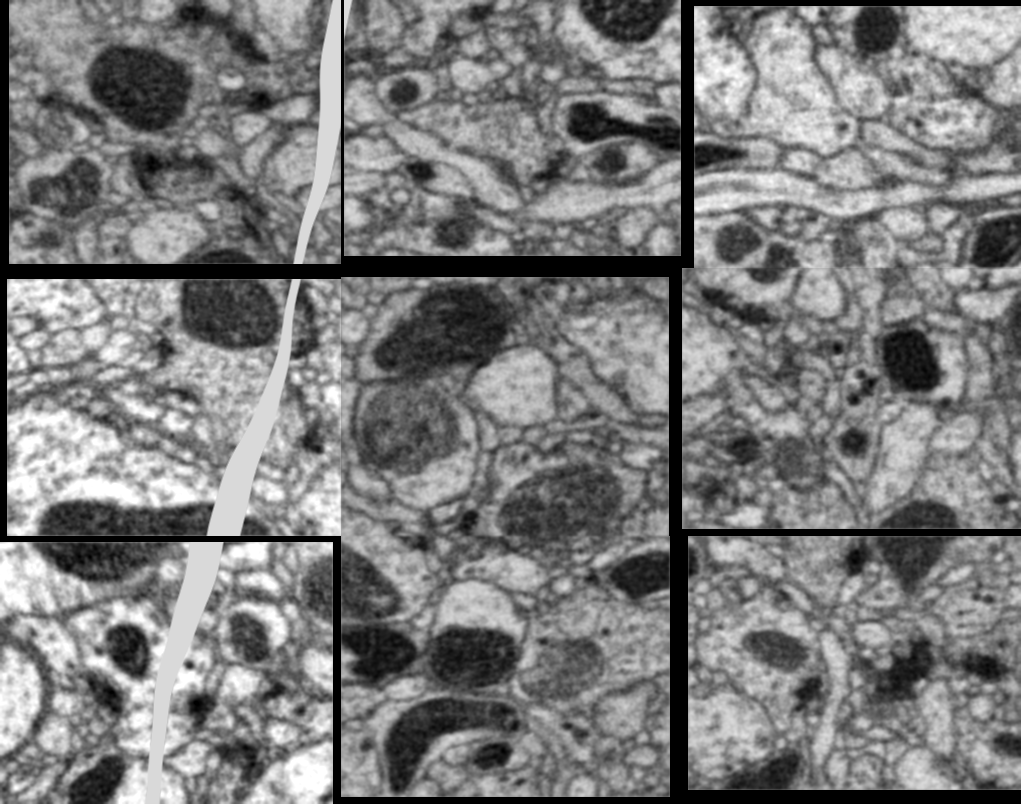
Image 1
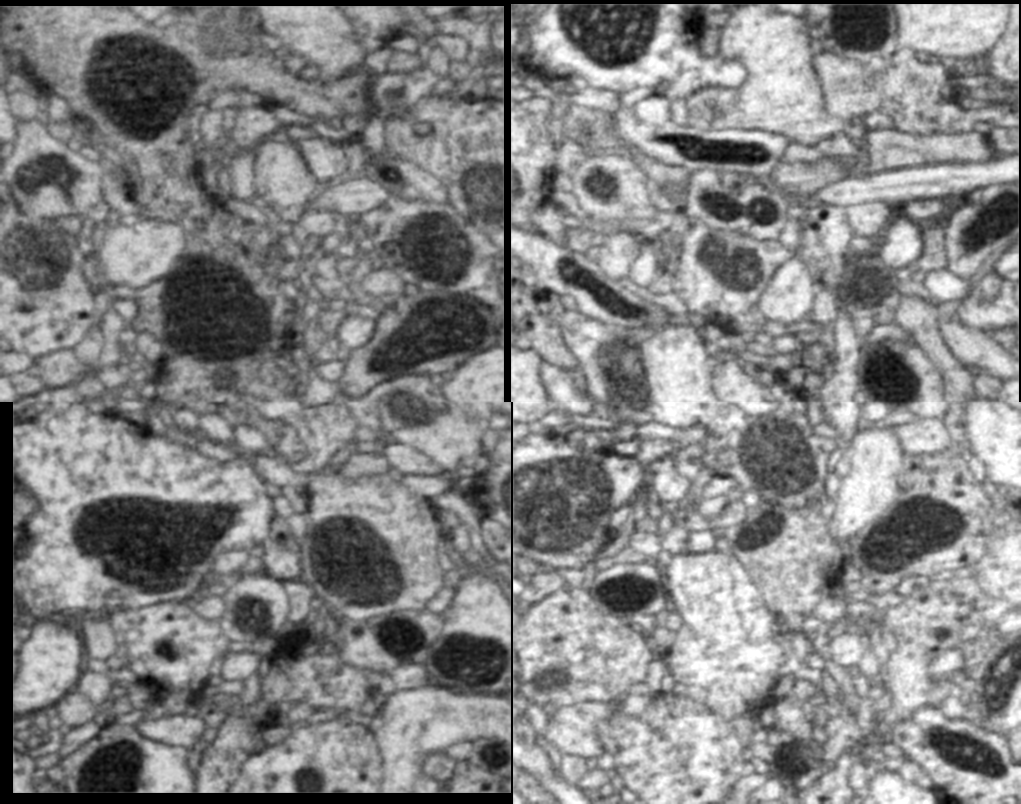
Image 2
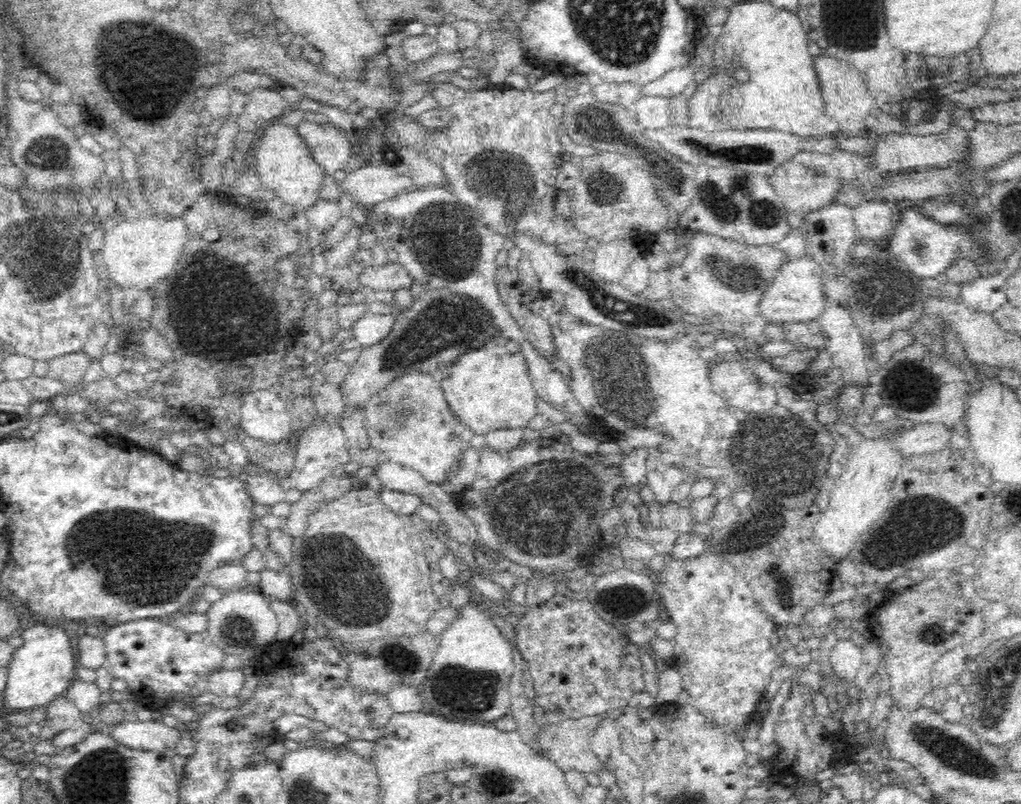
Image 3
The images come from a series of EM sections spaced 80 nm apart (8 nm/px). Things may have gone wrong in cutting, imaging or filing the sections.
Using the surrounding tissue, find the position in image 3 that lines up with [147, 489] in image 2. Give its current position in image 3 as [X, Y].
[139, 503]

